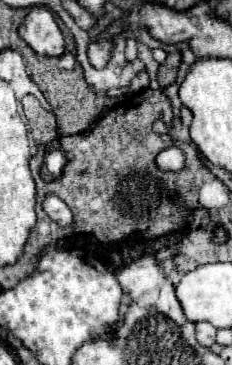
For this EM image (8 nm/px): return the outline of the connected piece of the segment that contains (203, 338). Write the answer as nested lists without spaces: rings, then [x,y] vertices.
[[[196,322],[196,340],[210,348],[214,344],[214,338],[216,338],[216,328],[210,324],[210,322]]]

